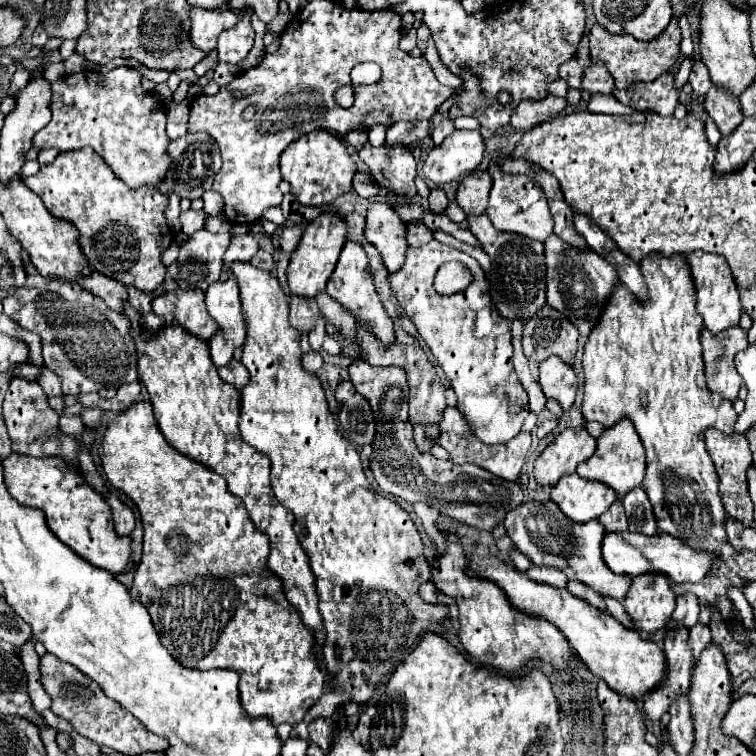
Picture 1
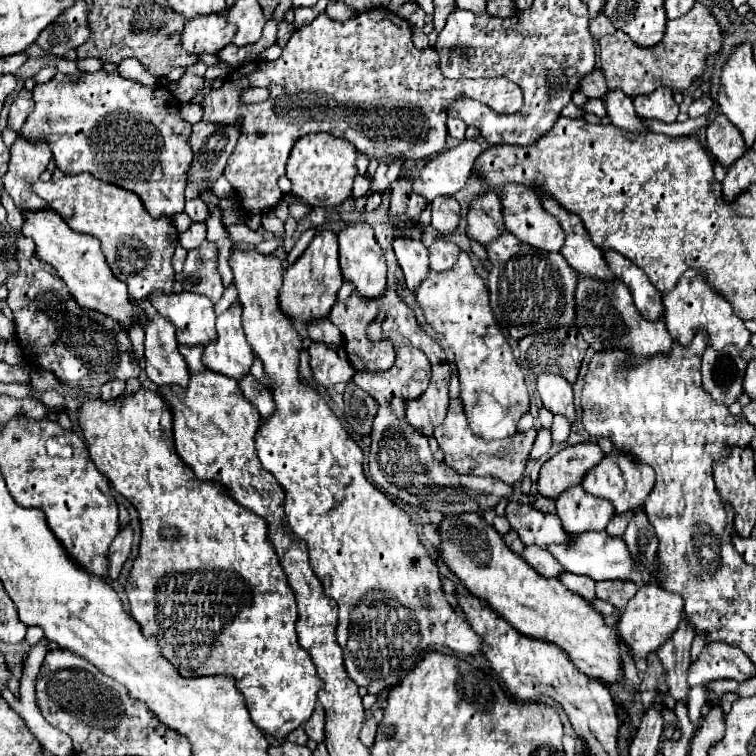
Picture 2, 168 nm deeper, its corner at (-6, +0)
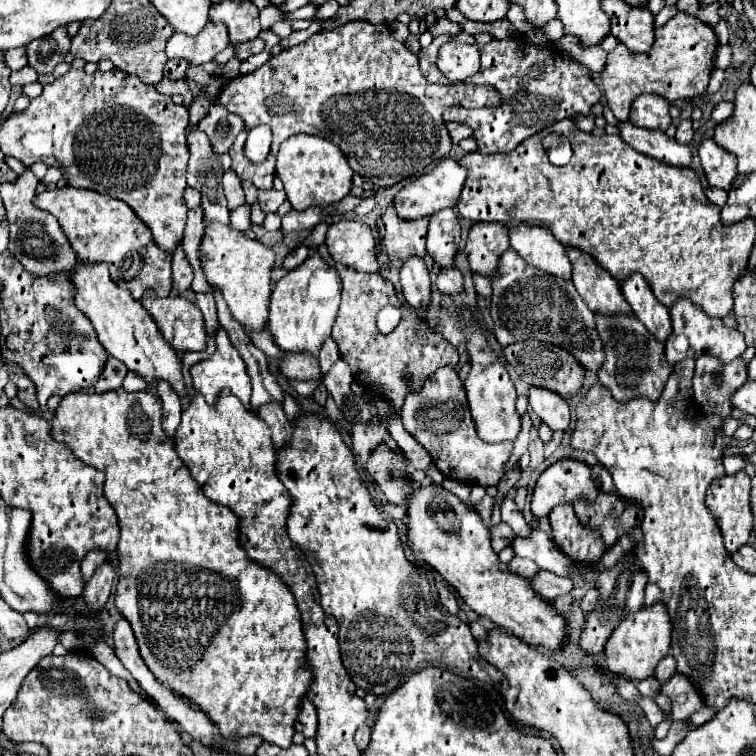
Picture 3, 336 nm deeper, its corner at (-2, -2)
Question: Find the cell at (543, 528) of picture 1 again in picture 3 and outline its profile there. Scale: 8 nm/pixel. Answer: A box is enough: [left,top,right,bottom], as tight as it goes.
[500,498,530,536]

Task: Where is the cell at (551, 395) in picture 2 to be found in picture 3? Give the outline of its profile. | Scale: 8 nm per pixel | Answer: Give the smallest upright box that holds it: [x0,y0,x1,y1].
[528,388,570,430]

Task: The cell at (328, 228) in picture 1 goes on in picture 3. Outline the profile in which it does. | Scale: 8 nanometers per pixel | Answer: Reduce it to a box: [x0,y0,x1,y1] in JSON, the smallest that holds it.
[268,254,342,358]

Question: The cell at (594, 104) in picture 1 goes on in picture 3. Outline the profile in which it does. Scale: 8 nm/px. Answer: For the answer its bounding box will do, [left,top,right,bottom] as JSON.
[712,100,734,122]

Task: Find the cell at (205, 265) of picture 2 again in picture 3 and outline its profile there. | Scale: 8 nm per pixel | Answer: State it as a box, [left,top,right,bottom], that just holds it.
[196,294,218,336]

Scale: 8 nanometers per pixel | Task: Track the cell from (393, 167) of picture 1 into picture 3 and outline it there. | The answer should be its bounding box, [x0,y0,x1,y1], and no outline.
[382,206,428,268]

